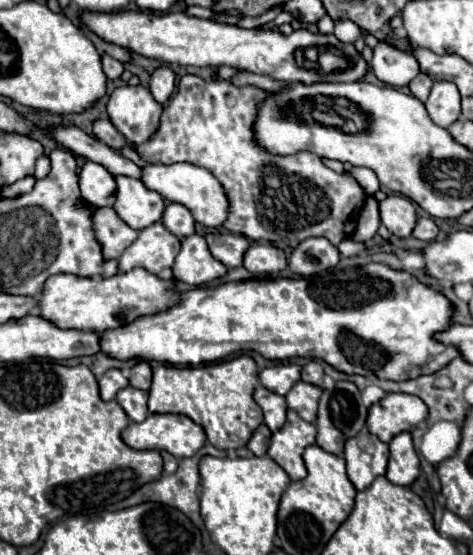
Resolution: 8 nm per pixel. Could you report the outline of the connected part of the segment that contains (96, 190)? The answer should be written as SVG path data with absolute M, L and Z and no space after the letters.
M86 162L80 170L80 192L88 204L114 206L116 180L102 164Z

